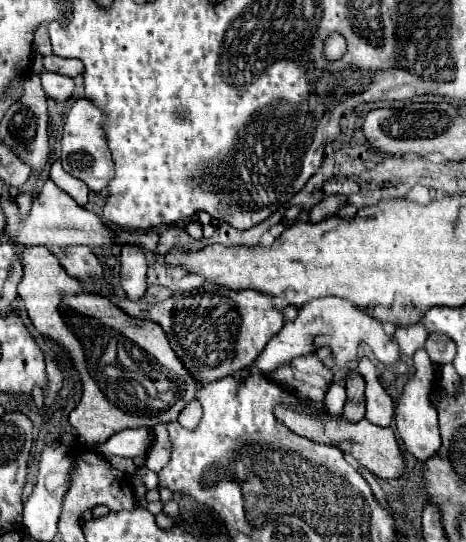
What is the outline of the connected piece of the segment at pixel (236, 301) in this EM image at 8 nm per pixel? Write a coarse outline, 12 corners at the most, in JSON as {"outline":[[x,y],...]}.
{"outline":[[253,290],[157,304],[107,296],[165,330],[199,384],[251,366],[283,328]]}

